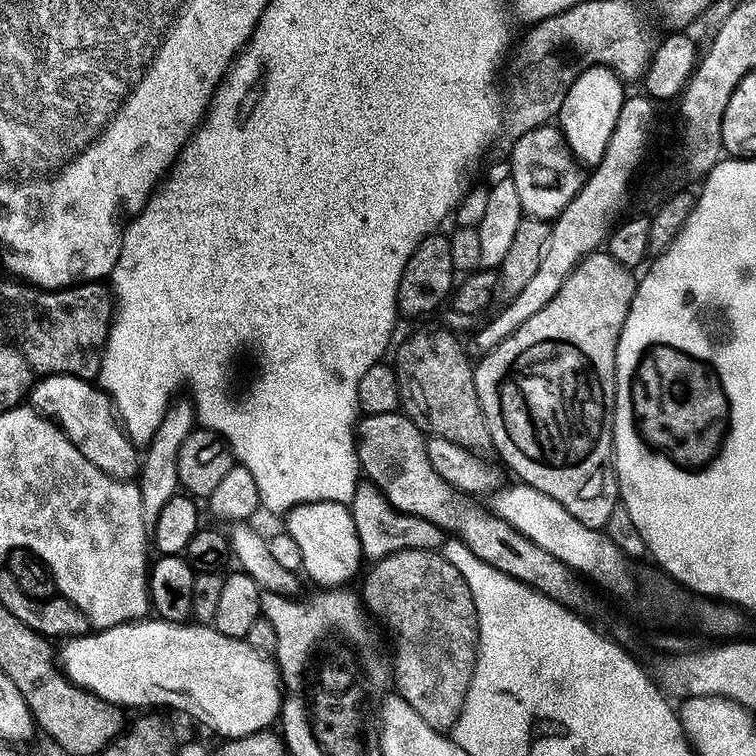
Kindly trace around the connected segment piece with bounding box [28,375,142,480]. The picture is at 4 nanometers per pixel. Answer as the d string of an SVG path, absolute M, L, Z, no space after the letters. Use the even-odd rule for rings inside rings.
M52 375L45 376L37 381L35 387L29 393L31 407L35 408L41 415L54 419L59 424L61 431L64 431L68 440L77 445L82 456L87 461L92 461L104 473L110 474L116 479L135 479L140 472L142 456L137 445L129 439L127 431L121 426L115 414L115 405L110 395L102 388L94 385L89 380L84 380L76 375Z

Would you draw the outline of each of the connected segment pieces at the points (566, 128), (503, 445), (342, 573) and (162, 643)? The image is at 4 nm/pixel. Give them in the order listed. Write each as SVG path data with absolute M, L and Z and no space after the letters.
M593 66L581 73L566 94L558 115L558 127L569 151L581 165L595 166L602 154L606 154L606 142L610 142L610 134L614 134L618 114L626 99L624 88L625 81L611 67Z
M597 250L591 256L585 256L579 266L566 278L566 282L562 282L562 290L558 290L558 294L554 294L554 298L550 298L550 302L546 302L546 306L542 306L542 310L538 310L538 314L534 314L534 318L522 322L522 326L518 326L518 330L514 330L514 334L507 336L497 348L485 352L479 357L480 364L478 362L475 365L473 374L474 386L477 387L481 408L488 423L492 448L504 459L503 467L509 473L512 471L519 483L529 484L534 490L542 490L542 494L550 494L550 498L554 498L554 502L559 502L560 505L566 506L566 510L570 510L570 514L574 514L574 518L578 518L578 522L591 528L603 529L607 525L610 514L614 514L620 498L620 488L616 485L614 471L612 436L606 436L606 432L612 432L612 415L616 409L618 338L622 334L622 326L628 317L637 283L637 277L629 269L621 266L613 256L609 256L607 251Z
M338 502L300 504L288 511L286 520L286 531L290 538L294 538L294 542L298 542L298 550L302 550L302 572L305 577L308 575L321 589L339 588L347 585L347 580L355 578L365 554L349 505Z
M145 618L134 620L131 624L119 624L91 634L74 636L65 639L63 644L64 649L59 649L58 660L68 679L98 698L118 704L125 710L177 708L224 736L220 738L228 740L271 729L280 715L282 677L275 659L254 650L248 645L247 639L230 638L215 626L201 626L196 622L175 624L159 618Z

